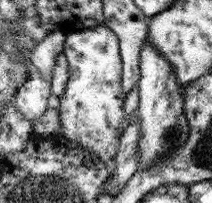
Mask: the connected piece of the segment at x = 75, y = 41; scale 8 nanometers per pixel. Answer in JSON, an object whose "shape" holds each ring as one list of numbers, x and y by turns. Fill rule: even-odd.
{"shape":[[100,25,65,36,63,56,69,66,69,80,62,98,58,98,59,118,62,136,68,140,78,140,81,146,95,149,97,156,105,162,109,175,114,173,114,154,120,141,120,124,124,121,120,80,124,80,124,62,120,60,120,40,109,27]]}

